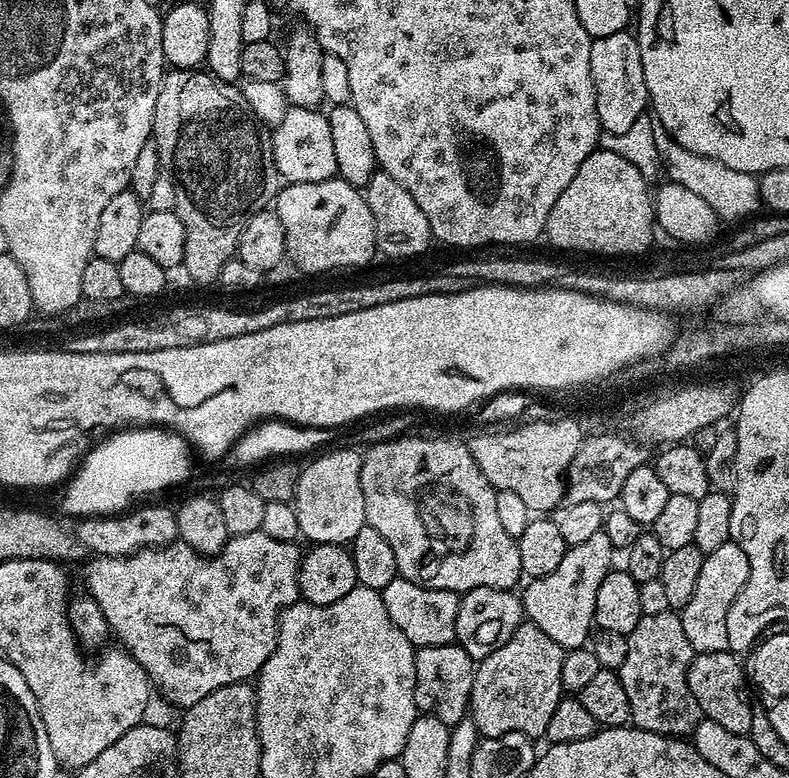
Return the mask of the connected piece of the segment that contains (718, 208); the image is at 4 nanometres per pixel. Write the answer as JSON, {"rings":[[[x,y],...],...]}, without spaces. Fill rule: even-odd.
{"rings":[[[654,123],[653,132],[654,145],[657,146],[663,171],[668,171],[667,179],[698,194],[698,198],[703,198],[721,221],[743,222],[761,211],[760,181],[753,173],[730,170],[730,166],[722,166],[722,162],[714,162],[714,158],[706,158],[686,150],[686,146],[678,146],[672,135],[658,123]]]}

